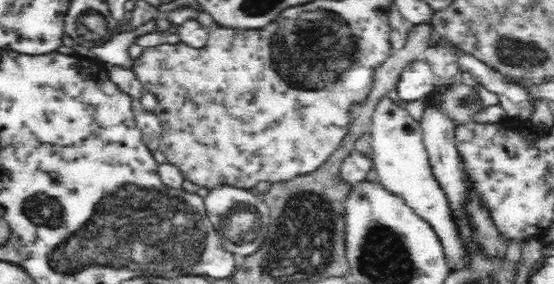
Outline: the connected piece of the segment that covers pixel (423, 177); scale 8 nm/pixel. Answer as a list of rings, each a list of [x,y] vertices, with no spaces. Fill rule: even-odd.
[[[383,97],[375,107],[369,130],[374,150],[372,162],[377,171],[376,181],[393,194],[402,197],[417,215],[435,228],[444,243],[445,258],[448,259],[450,268],[462,266],[466,254],[464,246],[458,236],[453,216],[450,215],[446,195],[432,174],[423,146],[420,121],[415,121],[396,101]]]

